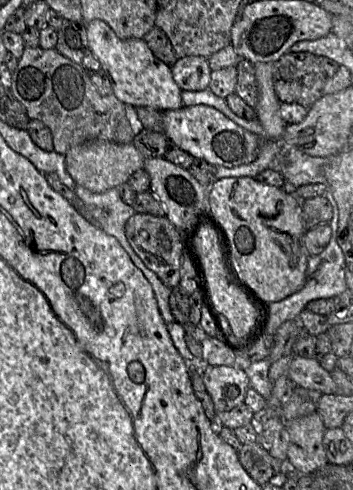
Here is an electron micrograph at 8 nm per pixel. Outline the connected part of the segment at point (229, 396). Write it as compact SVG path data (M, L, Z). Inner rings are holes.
M201 364L202 379L217 412L229 411L244 403L250 388L248 375L239 366Z

